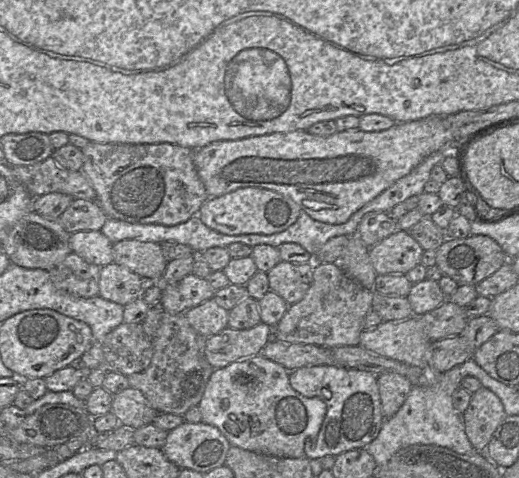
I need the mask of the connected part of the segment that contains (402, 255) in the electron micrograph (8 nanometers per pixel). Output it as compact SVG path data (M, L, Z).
M400 229L369 248L377 275L406 274L421 263L423 252L410 233Z

